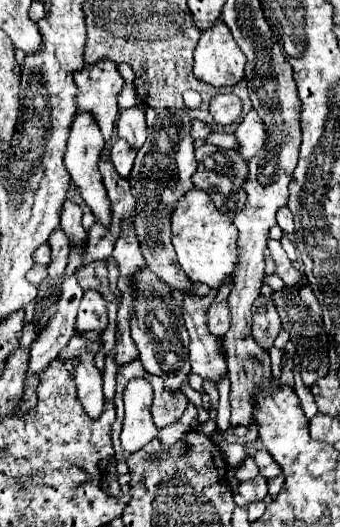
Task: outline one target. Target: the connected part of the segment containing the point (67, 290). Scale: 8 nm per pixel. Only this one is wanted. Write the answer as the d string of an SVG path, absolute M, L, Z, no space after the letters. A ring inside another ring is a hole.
M78 271L70 277L64 279L62 283L62 295L58 301L58 311L56 315L50 317L48 325L44 327L44 333L40 335L40 341L32 343L32 351L30 351L30 363L28 363L28 377L26 377L26 385L24 385L24 409L32 409L34 405L34 389L36 389L36 377L32 377L34 373L38 373L40 369L44 369L44 365L48 365L48 361L54 361L58 357L58 353L66 347L66 343L70 341L72 335L76 335L76 313L78 313L78 303L82 299L82 287L78 283Z

